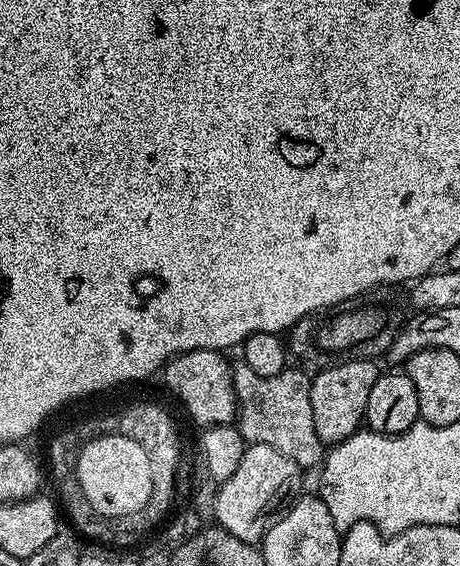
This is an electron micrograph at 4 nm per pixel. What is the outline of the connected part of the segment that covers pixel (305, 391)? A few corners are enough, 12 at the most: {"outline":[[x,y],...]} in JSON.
{"outline":[[233,365],[236,427],[317,469],[324,445],[309,375]]}

